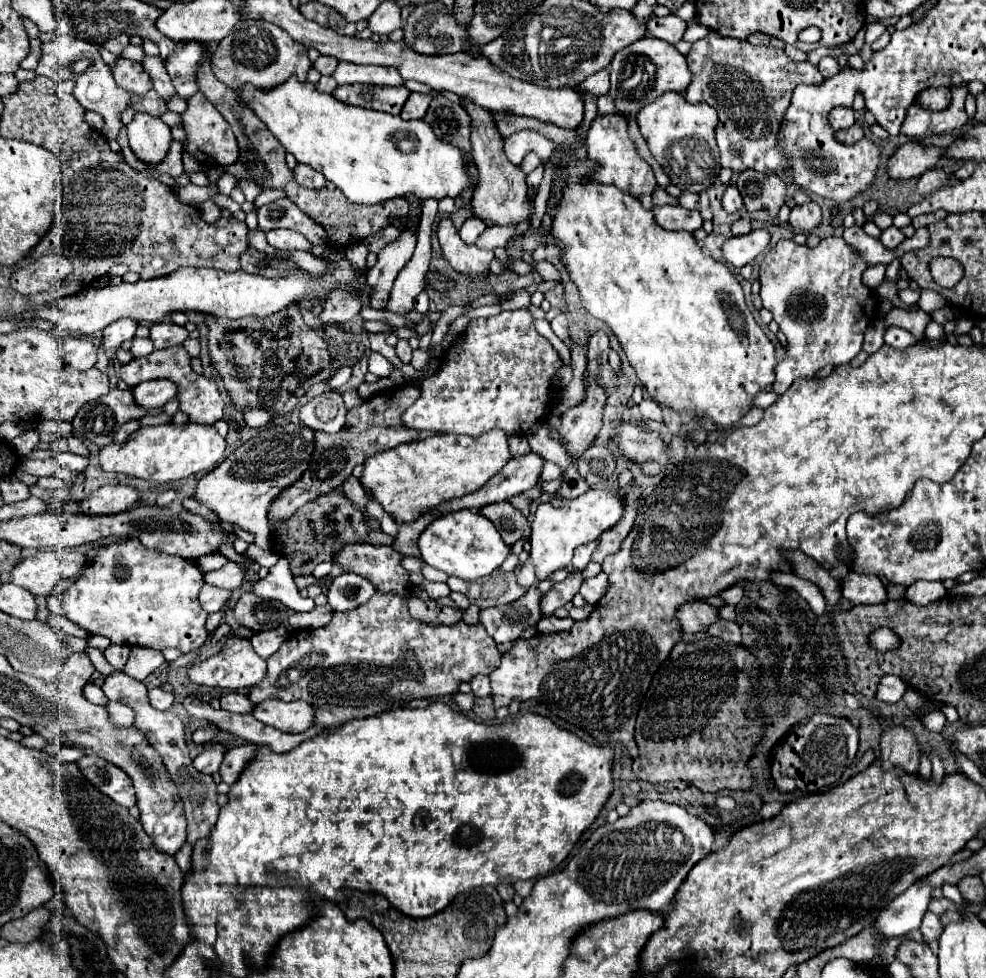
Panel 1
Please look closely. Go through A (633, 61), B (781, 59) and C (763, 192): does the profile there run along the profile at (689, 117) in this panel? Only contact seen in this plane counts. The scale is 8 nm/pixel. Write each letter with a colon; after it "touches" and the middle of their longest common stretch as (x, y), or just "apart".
A: touches (658, 97)
B: touches (715, 128)
C: apart

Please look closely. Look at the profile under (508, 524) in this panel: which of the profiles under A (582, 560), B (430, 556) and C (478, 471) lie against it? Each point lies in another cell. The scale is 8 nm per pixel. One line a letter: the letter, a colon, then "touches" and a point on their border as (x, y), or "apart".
A: apart
B: touches (495, 527)
C: apart

